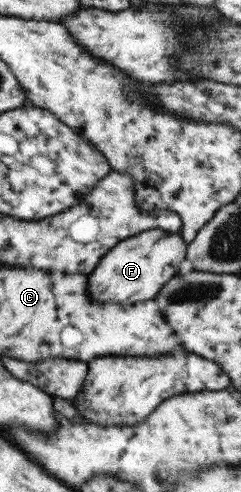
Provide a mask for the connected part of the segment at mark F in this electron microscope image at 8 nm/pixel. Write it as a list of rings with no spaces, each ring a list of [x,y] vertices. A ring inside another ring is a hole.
[[[159,229],[143,231],[113,245],[86,275],[87,292],[95,302],[109,302],[119,306],[131,306],[136,302],[151,300],[178,268],[184,259],[186,242],[179,233]]]

